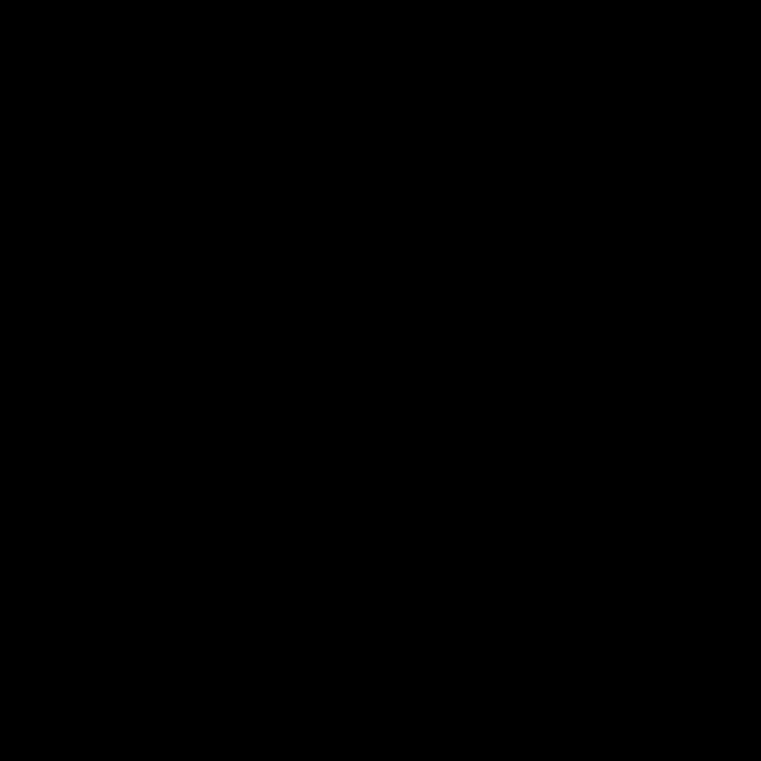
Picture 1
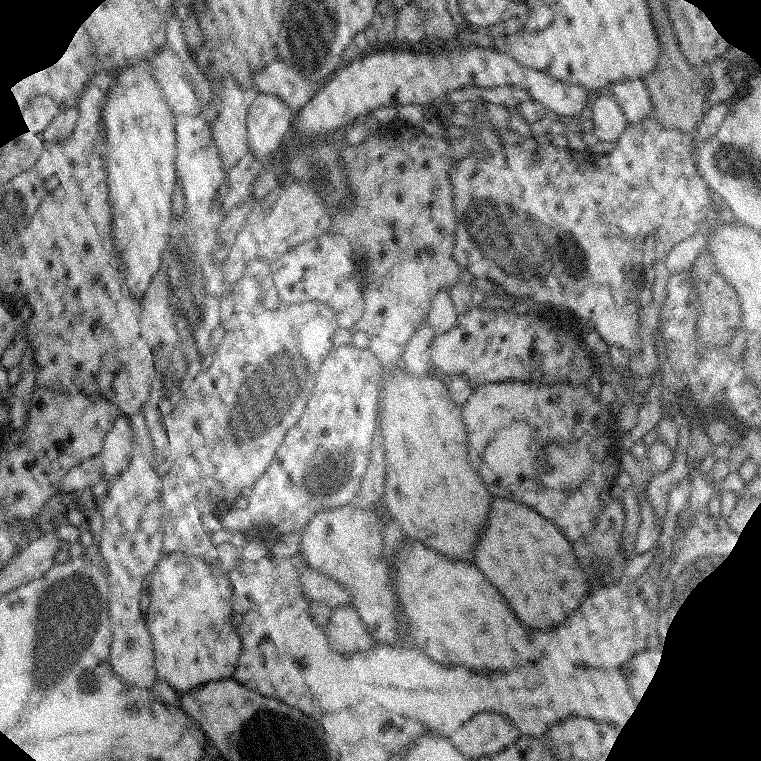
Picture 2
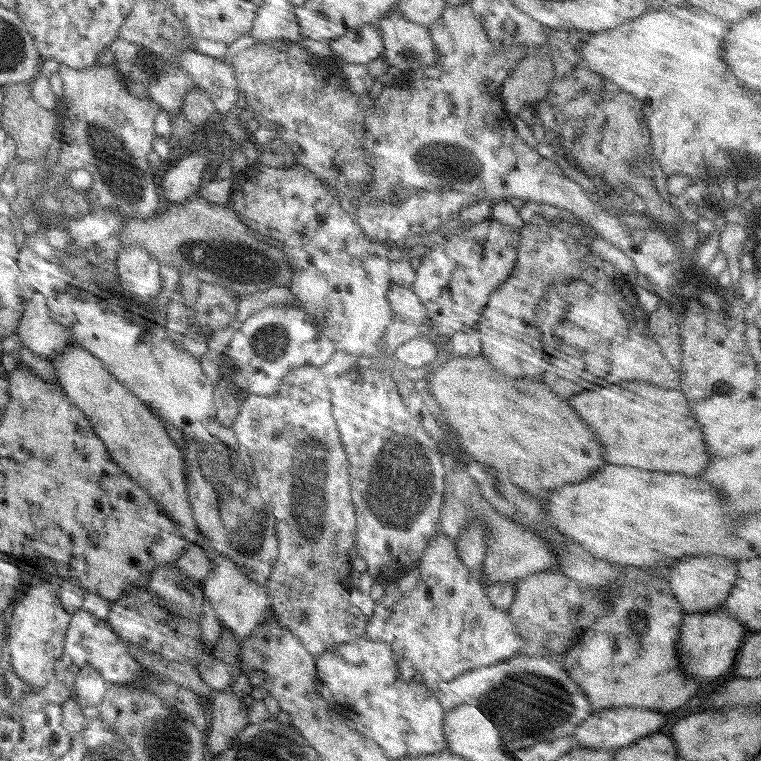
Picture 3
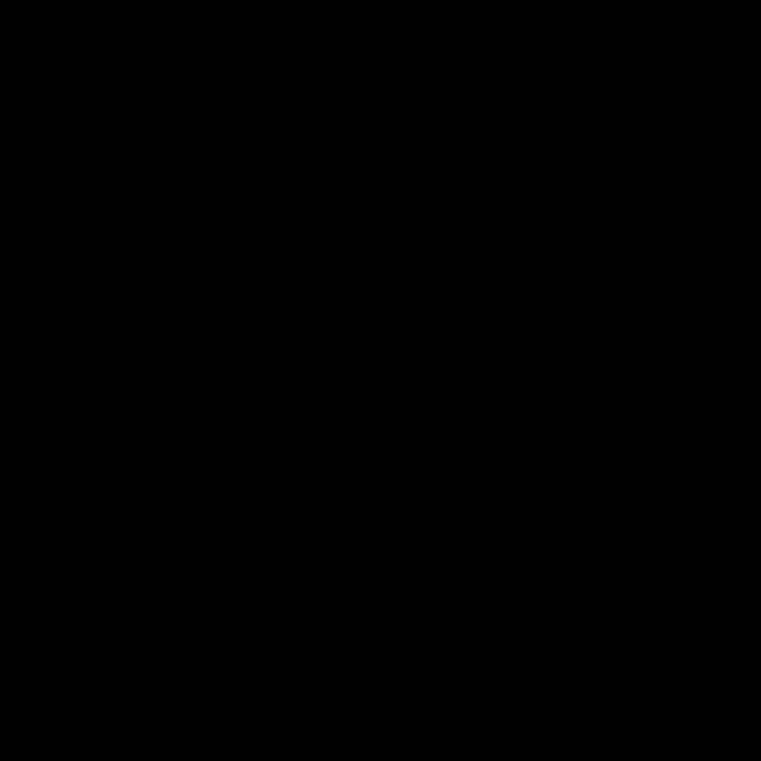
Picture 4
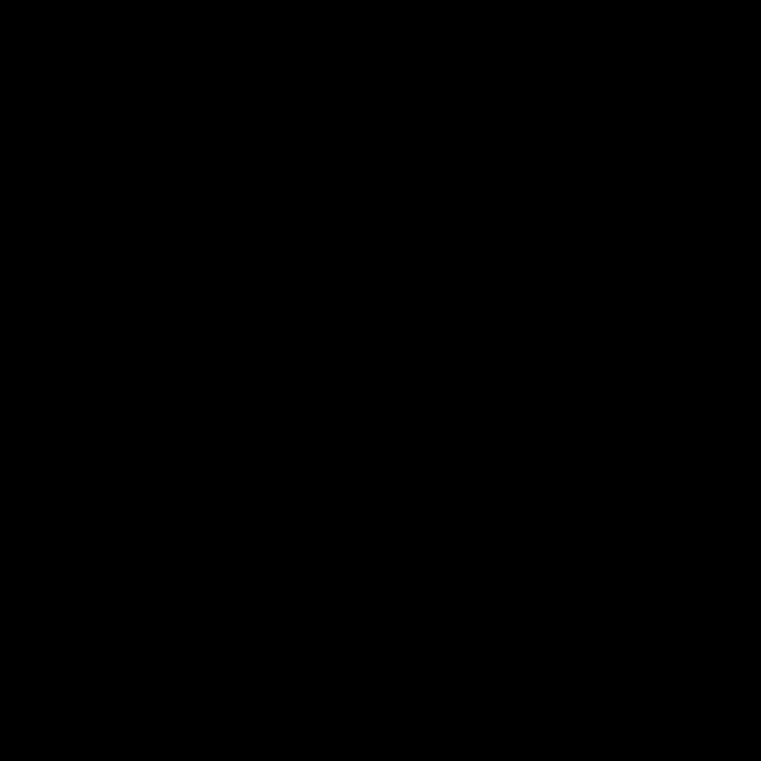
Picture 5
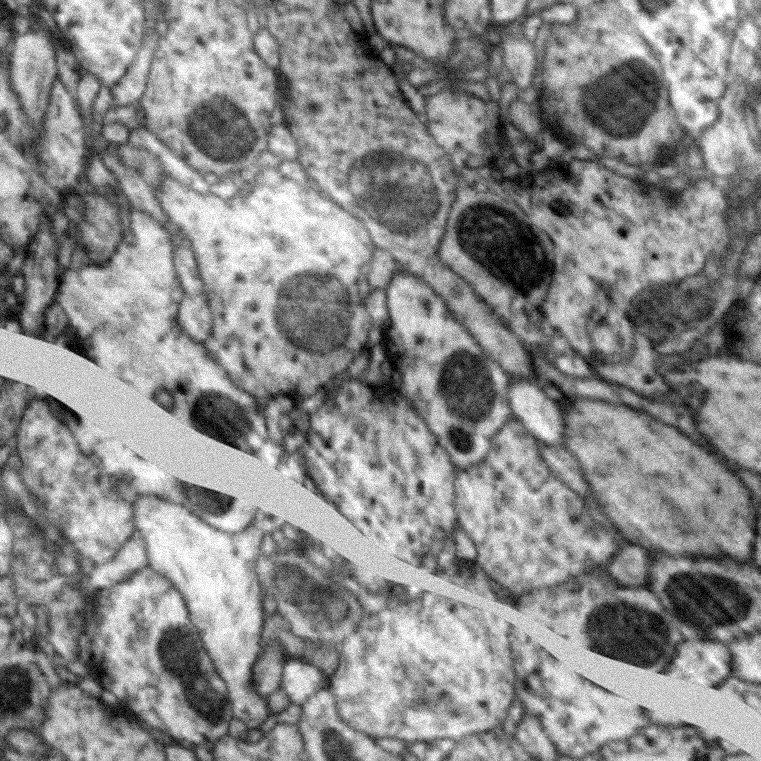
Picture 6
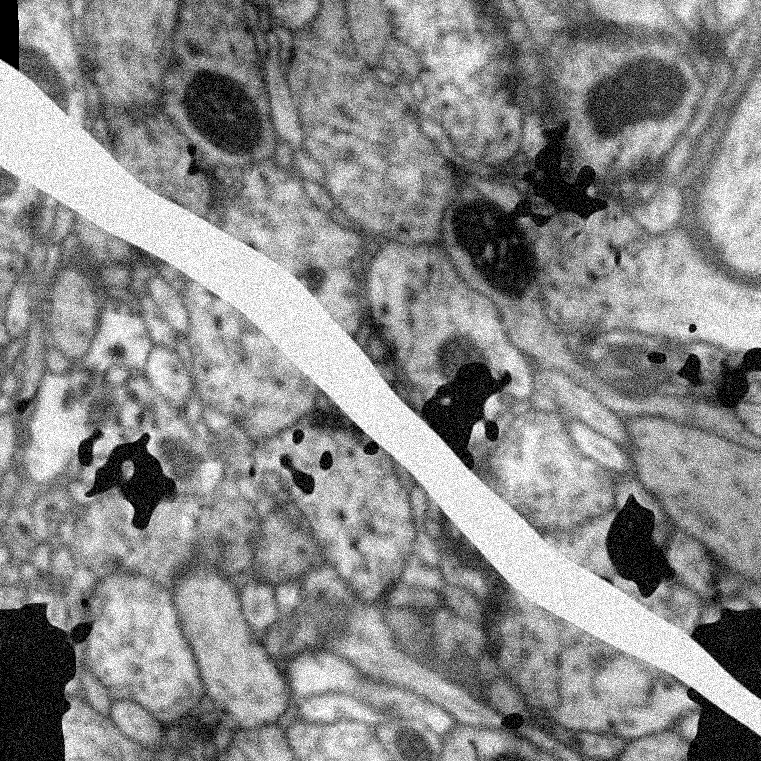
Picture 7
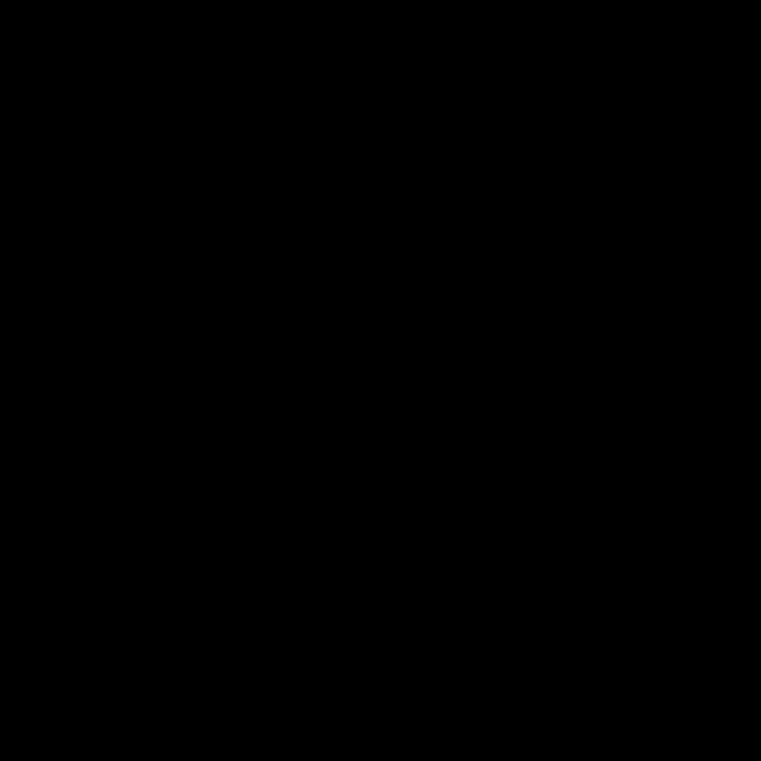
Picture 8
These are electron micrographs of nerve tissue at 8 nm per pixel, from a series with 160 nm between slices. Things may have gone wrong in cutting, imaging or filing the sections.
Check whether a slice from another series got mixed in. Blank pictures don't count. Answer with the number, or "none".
none

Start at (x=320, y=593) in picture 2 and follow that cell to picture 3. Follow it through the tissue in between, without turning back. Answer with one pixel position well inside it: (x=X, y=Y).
(x=513, y=551)

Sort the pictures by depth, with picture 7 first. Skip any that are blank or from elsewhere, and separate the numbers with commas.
7, 6, 3, 2

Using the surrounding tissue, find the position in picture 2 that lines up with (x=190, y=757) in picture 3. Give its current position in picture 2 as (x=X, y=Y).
(x=0, y=552)

